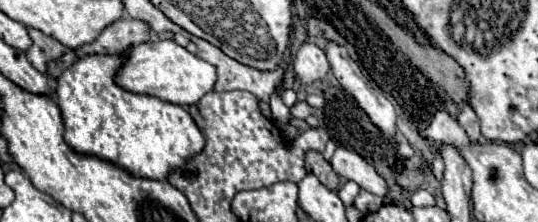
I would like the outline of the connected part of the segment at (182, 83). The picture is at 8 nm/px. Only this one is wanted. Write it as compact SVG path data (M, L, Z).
M151 30L151 39L147 43L131 47L131 51L125 55L125 61L115 75L115 83L131 93L155 95L163 101L187 107L197 103L205 93L213 89L215 77L217 75L213 65L199 59L197 55L191 55L185 47L177 45L173 40L161 40Z

